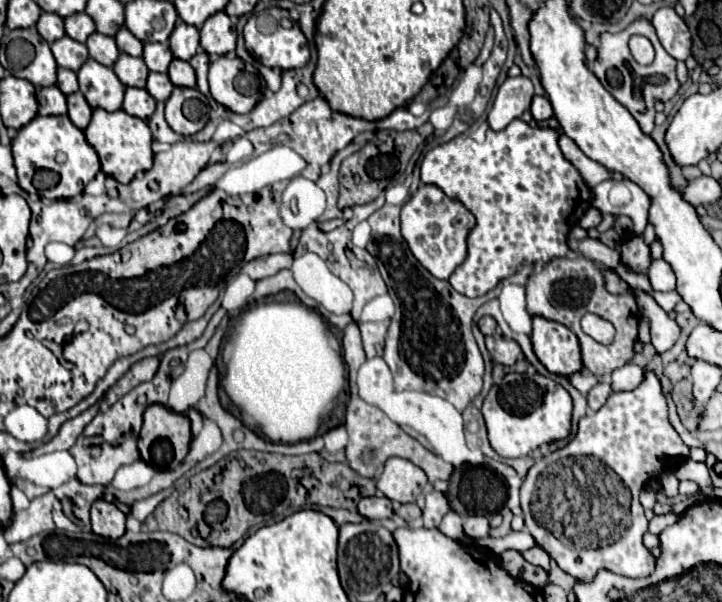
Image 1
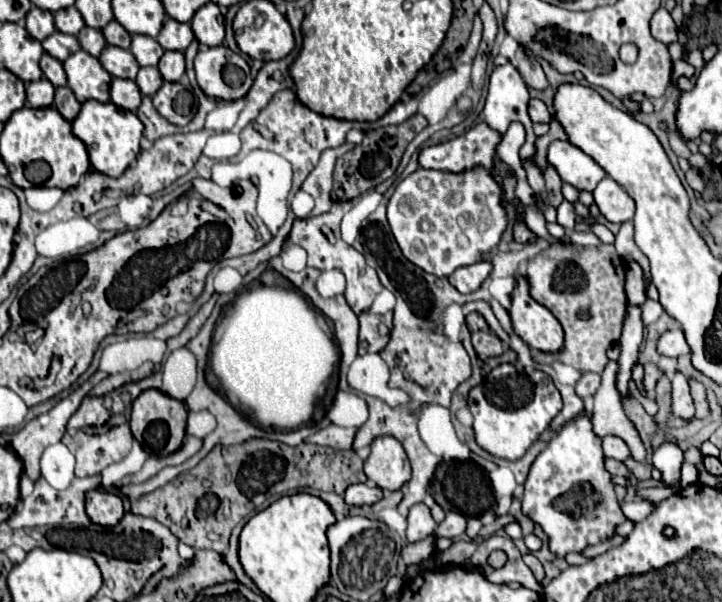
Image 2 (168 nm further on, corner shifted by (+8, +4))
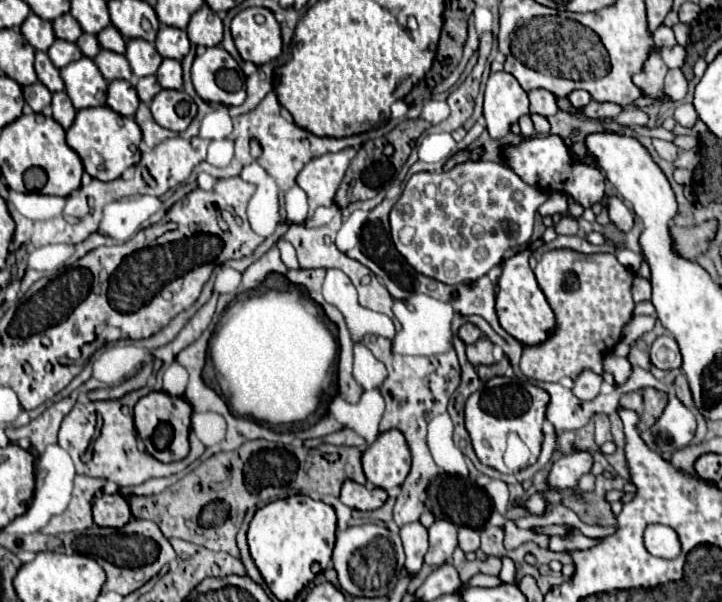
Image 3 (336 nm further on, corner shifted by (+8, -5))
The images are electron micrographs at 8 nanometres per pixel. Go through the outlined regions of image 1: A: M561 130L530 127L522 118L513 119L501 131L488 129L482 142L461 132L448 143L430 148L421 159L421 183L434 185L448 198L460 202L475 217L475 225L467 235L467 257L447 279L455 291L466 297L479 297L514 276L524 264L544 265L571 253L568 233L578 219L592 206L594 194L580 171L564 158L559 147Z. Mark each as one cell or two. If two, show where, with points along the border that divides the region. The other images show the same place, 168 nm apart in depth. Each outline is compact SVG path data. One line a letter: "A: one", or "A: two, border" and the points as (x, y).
A: one

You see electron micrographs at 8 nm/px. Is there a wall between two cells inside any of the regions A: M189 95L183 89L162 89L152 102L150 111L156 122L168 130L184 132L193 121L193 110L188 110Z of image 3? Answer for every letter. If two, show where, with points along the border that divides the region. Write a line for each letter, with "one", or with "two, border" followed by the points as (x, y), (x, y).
A: one

